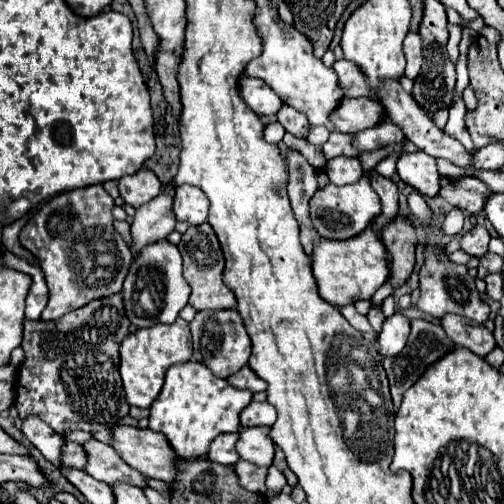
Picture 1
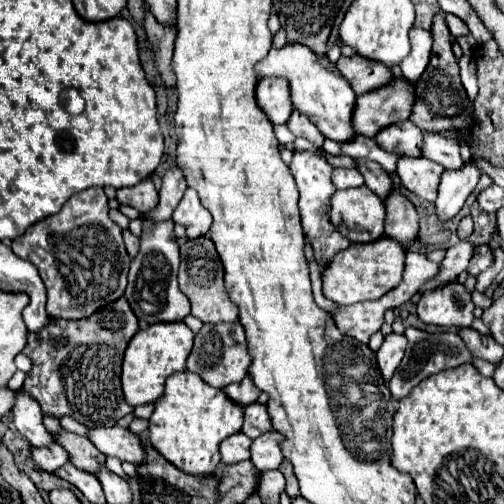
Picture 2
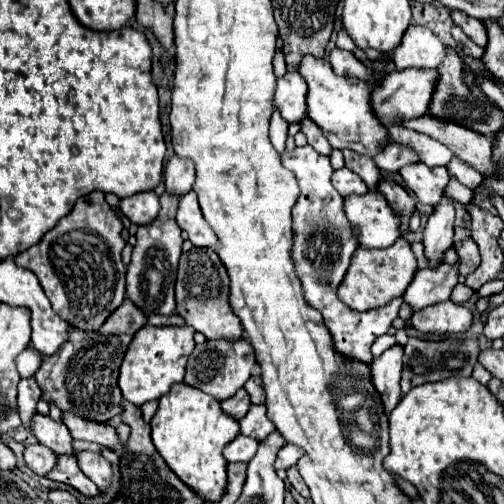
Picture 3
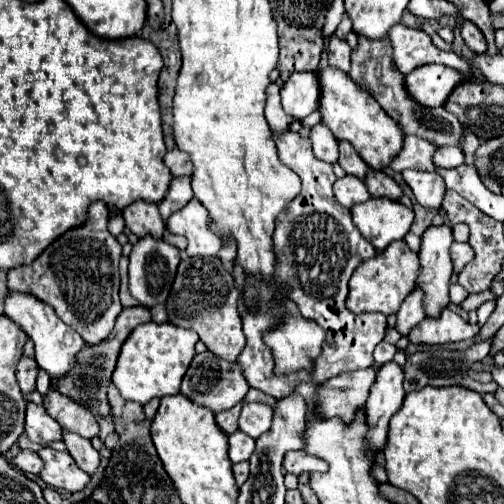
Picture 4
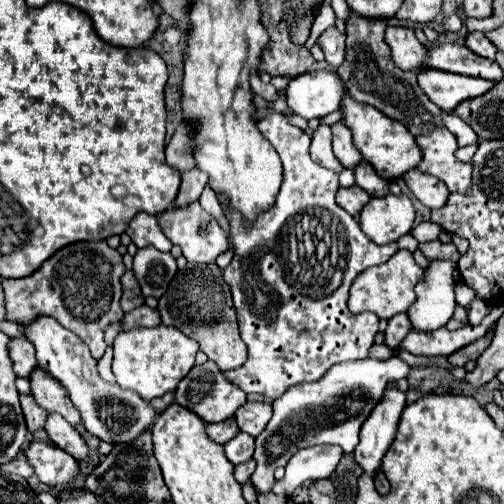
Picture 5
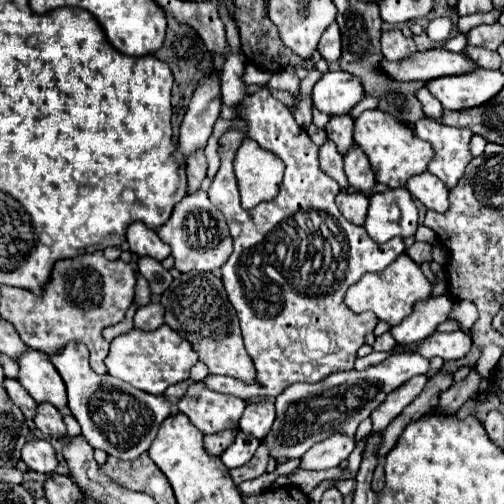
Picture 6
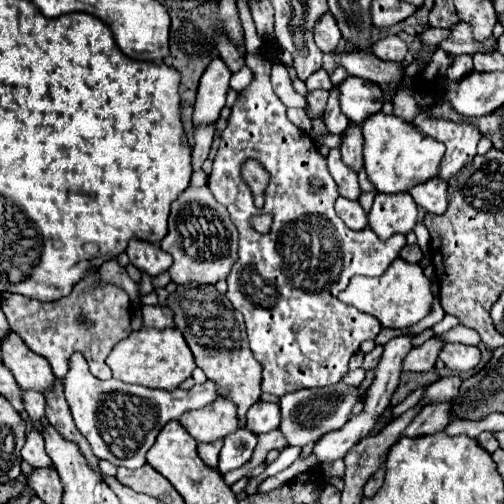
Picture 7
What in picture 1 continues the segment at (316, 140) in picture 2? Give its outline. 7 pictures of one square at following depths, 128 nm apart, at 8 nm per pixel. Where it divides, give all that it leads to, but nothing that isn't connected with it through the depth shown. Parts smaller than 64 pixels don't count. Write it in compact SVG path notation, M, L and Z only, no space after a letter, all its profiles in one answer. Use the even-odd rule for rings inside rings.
M282 106L282 110L276 114L278 122L286 128L286 132L298 136L298 138L306 138L310 132L310 124L308 118L302 112L296 112L290 106Z

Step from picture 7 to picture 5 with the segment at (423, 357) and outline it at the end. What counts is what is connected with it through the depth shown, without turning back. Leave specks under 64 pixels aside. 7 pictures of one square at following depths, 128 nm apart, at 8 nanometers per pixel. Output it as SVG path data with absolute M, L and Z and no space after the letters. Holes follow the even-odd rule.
M398 356L388 360L364 358L348 364L334 364L316 384L296 384L296 388L288 388L280 400L274 400L274 416L266 430L256 438L254 460L258 466L250 478L256 490L260 494L270 492L276 482L274 470L278 466L286 466L288 460L302 448L314 444L338 444L346 454L354 452L358 432L372 408L380 402L380 396L384 396L388 382L406 378L408 372L410 366Z

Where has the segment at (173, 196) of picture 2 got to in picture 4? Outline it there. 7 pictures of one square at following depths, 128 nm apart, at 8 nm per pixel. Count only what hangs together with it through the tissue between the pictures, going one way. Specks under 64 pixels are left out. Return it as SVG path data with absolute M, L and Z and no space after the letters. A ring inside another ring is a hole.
M178 148L170 150L166 156L164 156L164 164L170 168L172 176L186 176L192 172L192 160L186 152L180 152Z

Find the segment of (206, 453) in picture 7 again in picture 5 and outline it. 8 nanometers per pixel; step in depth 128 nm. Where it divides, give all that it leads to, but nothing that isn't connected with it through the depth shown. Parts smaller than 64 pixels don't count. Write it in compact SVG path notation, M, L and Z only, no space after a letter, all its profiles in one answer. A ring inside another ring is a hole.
M228 418L228 420L220 422L220 424L208 424L208 426L206 426L208 438L212 438L216 444L222 444L222 446L224 446L228 440L232 440L238 432L240 432L240 428L238 428L238 424L236 424L234 418Z

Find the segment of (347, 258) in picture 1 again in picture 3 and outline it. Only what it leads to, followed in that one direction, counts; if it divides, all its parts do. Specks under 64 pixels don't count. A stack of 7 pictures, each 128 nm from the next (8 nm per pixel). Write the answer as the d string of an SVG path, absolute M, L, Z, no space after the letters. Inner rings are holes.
M398 238L392 246L384 250L368 250L360 246L344 276L344 282L338 288L338 298L356 312L368 312L380 308L406 292L416 270L418 270L418 262L406 238Z

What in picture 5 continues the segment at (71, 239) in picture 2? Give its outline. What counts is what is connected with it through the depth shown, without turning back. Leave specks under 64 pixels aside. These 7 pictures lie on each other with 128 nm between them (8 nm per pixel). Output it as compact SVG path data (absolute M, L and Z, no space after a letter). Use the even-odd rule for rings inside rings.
M104 240L70 244L58 250L50 260L42 264L40 270L28 278L2 280L6 294L6 320L16 322L18 326L28 326L30 320L50 316L58 320L66 330L80 336L88 344L92 356L100 360L106 350L104 328L122 320L124 316L120 308L120 278L124 272L126 268L122 264L122 256Z

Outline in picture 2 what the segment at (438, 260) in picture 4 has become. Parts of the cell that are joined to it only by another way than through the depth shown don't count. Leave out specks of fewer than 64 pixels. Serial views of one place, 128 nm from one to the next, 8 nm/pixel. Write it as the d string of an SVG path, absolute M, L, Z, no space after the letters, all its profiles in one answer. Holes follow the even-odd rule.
M466 164L462 170L446 170L436 198L436 216L446 222L452 220L464 206L468 194L480 180L480 170L474 164Z

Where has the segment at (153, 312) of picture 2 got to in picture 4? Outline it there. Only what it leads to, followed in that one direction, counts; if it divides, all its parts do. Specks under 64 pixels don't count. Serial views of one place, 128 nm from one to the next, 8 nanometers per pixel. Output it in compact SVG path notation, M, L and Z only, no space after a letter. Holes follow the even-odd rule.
M180 176L180 178L174 178L172 184L170 184L170 190L166 194L166 198L158 204L160 208L160 214L164 220L170 218L170 214L174 214L176 210L184 208L192 198L192 186L190 186L190 176ZM152 236L140 238L138 244L134 244L132 254L130 254L130 292L132 296L138 302L142 302L144 306L164 304L170 294L170 286L174 282L178 264L180 264L178 248L166 244L164 240L154 240Z

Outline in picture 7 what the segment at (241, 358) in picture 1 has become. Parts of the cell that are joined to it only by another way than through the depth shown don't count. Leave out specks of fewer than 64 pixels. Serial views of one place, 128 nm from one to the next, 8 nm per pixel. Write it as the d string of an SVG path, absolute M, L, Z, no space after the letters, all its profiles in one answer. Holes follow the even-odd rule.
M216 398L212 404L190 410L180 416L182 428L196 440L196 442L216 442L238 430L238 416L236 404L226 398Z

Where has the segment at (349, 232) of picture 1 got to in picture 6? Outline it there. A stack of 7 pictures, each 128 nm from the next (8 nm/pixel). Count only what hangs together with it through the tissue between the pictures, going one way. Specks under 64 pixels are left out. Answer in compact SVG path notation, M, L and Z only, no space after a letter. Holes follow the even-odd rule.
M396 188L370 196L364 228L378 244L384 244L394 236L414 236L418 228L418 210L412 194L406 188Z

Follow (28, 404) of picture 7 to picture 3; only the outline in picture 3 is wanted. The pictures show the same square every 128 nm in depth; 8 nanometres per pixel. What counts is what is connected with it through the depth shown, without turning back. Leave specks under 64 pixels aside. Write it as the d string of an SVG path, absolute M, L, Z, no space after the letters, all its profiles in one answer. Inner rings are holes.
M90 450L78 452L76 458L78 458L80 470L82 470L88 478L92 478L94 484L96 484L100 490L108 488L110 478L112 478L112 468L110 468L110 462L108 462L106 458L102 458L100 454L90 452Z

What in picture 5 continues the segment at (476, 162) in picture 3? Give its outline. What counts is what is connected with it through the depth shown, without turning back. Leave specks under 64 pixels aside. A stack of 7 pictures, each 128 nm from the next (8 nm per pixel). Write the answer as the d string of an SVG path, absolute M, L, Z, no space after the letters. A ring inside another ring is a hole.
M350 10L350 18L346 20L346 60L338 68L338 74L344 80L350 96L356 102L364 102L364 104L378 108L388 118L398 120L414 136L418 136L420 132L430 132L434 126L442 126L442 118L440 118L442 110L436 104L432 104L432 100L428 100L428 96L422 92L422 88L418 86L418 80L416 80L416 72L402 72L400 68L394 66L388 46L384 42L384 28L386 28L384 20L364 20L362 16L356 16L356 12Z

